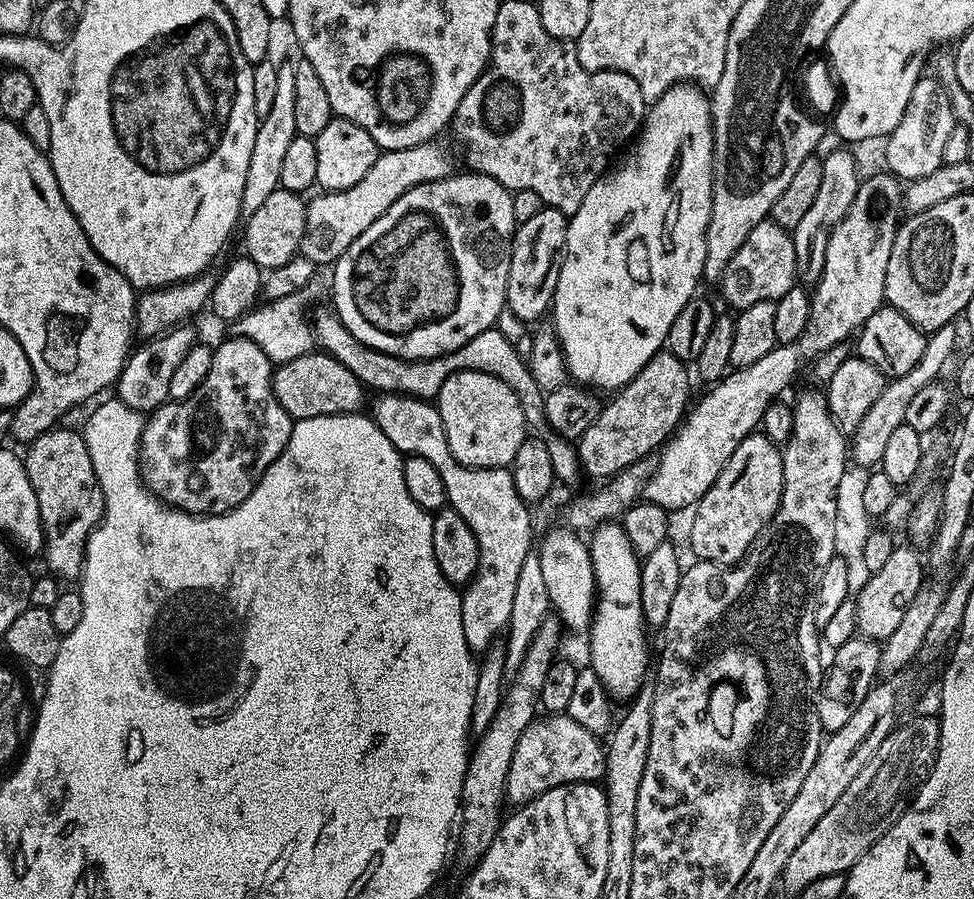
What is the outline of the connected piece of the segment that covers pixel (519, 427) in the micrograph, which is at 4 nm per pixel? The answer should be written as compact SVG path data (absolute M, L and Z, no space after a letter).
M455 372L442 382L442 390L434 401L450 442L450 454L460 464L473 470L508 468L518 446L526 438L526 425L518 394L502 382L481 372Z

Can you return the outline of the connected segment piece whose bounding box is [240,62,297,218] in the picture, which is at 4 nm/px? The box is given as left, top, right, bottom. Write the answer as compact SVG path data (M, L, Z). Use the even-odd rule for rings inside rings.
M281 63L278 67L278 82L274 85L274 99L270 106L270 114L258 121L254 134L254 146L250 148L250 167L246 169L246 178L242 186L241 217L247 218L262 206L262 201L280 187L282 178L282 161L290 142L294 142L296 127L294 126L294 74L296 64Z

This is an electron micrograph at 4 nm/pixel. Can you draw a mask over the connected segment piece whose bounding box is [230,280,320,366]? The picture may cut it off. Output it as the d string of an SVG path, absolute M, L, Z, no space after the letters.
M311 281L304 289L294 292L291 295L280 299L271 299L263 306L257 306L248 312L243 318L231 323L230 330L232 336L245 336L255 345L262 347L262 352L266 354L273 365L279 366L294 358L301 357L313 351L314 348L314 330L308 323L306 325L306 316L304 310L306 304L314 299L320 292L317 281Z

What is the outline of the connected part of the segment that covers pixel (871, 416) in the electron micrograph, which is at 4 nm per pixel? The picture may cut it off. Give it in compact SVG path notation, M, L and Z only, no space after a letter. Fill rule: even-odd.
M955 323L947 324L939 328L937 332L931 333L926 342L926 350L922 352L922 358L918 360L918 366L907 372L905 376L897 376L889 379L884 385L882 394L878 394L878 402L870 406L866 412L866 418L856 427L856 431L850 436L850 456L853 461L857 460L865 470L872 470L877 467L882 458L884 447L891 437L892 431L902 426L906 418L906 409L909 403L927 383L934 383L941 379L940 371L948 364L952 351L956 348L956 327Z

